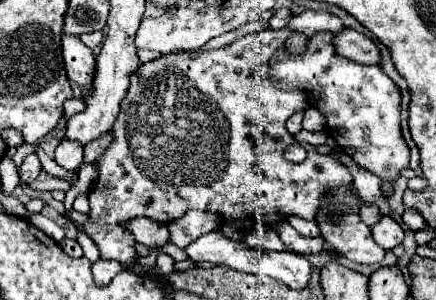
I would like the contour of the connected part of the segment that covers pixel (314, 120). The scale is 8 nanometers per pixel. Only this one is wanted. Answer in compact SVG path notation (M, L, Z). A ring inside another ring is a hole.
M308 107L304 111L304 129L308 129L308 131L324 131L326 129L326 119L320 115L318 109Z

